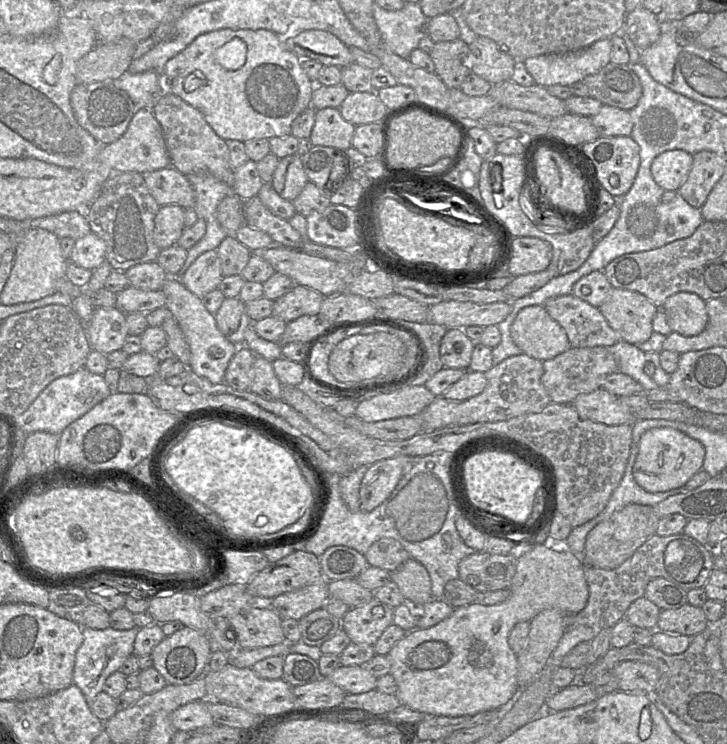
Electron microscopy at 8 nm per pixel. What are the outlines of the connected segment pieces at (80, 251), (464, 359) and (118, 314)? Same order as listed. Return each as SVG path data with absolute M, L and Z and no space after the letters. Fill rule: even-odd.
M93 232L77 239L70 253L69 261L88 270L96 269L106 261L105 242Z
M447 329L440 343L440 359L445 368L469 370L474 342L470 340L464 329Z
M96 307L86 326L91 350L104 354L122 349L128 336L126 314L117 307Z

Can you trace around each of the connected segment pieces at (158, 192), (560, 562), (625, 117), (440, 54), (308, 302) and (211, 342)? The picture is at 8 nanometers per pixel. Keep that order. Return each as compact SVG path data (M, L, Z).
M171 165L142 175L150 194L160 206L174 204L192 209L195 192L186 176Z
M534 545L527 553L517 559L516 573L510 585L510 595L502 603L496 605L481 605L471 603L469 605L454 608L452 614L433 627L426 629L415 629L407 632L405 636L397 641L386 655L390 661L390 674L395 679L397 691L395 695L402 705L411 709L433 716L463 716L474 715L478 712L493 710L496 708L508 708L508 705L516 698L520 691L517 680L518 659L508 644L508 635L511 629L519 622L530 621L535 615L545 609L557 609L565 614L575 614L584 609L589 597L588 584L585 578L585 563L579 555L569 549L555 551L546 548L544 545Z
M603 104L591 120L600 136L631 136L633 122L629 111Z
M460 38L434 43L429 56L435 65L435 73L449 89L459 88L472 72L463 64L463 58L468 52L469 45Z
M302 285L274 300L273 316L286 323L304 315L320 313L324 296L319 292Z
M168 277L161 289L166 297L166 307L182 329L191 351L188 369L200 377L207 378L213 384L225 383L225 371L231 358L240 345L229 341L218 329L215 315L211 314L203 304L202 298L189 291L177 277Z

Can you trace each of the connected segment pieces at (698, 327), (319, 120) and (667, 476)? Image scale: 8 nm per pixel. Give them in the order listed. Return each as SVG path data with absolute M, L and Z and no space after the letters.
M675 293L666 299L661 310L671 331L683 336L698 335L708 322L706 301L695 293Z
M324 108L315 112L314 127L309 139L313 146L346 151L352 147L355 128L356 126L342 117L338 108Z
M670 427L652 428L640 437L633 477L647 492L665 492L688 482L702 469L704 457L705 448L698 440Z

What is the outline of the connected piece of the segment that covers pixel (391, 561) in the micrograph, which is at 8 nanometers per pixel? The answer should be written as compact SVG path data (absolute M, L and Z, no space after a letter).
M381 538L375 541L365 553L369 566L393 572L410 558L405 548L393 538Z

